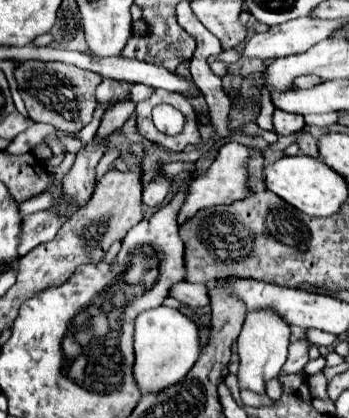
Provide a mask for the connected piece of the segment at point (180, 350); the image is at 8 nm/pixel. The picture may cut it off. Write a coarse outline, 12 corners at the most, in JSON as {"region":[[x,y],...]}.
{"region":[[173,307],[135,319],[141,393],[177,385],[201,355],[199,325]]}

